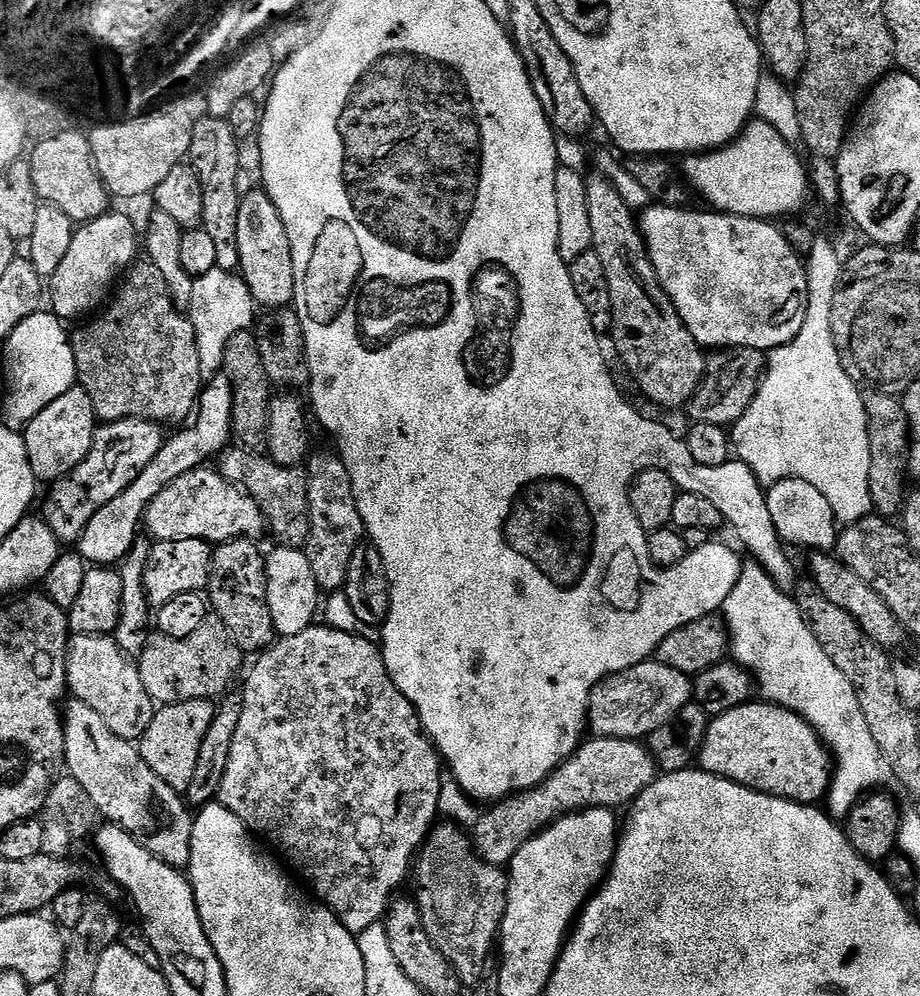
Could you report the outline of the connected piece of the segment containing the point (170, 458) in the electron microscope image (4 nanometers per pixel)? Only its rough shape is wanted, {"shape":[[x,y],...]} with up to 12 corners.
{"shape":[[232,384],[201,387],[196,424],[173,431],[154,462],[90,518],[89,565],[119,565],[148,504],[233,439]]}

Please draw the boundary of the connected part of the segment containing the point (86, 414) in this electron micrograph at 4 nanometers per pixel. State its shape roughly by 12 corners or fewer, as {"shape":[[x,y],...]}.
{"shape":[[83,388],[54,398],[22,432],[37,481],[87,458],[96,411]]}

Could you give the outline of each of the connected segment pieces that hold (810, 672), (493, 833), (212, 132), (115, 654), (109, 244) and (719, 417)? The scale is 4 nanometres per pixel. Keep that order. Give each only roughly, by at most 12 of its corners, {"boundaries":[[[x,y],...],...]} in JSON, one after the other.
{"boundaries":[[[748,562],[722,609],[730,656],[834,757],[844,818],[886,769],[801,605]],[[585,739],[538,787],[470,831],[488,864],[587,808],[620,810],[657,778],[641,741]],[[197,119],[187,161],[202,187],[201,227],[216,267],[234,272],[238,138],[227,119]],[[111,635],[68,641],[68,692],[124,736],[150,704]],[[109,210],[72,233],[50,277],[64,320],[95,313],[137,259],[138,228]],[[759,348],[707,357],[692,424],[735,425],[766,368]]]}

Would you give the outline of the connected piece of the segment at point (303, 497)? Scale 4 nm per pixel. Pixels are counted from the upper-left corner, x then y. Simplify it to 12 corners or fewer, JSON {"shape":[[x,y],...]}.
{"shape":[[232,446],[221,476],[281,545],[308,543],[308,478]]}

